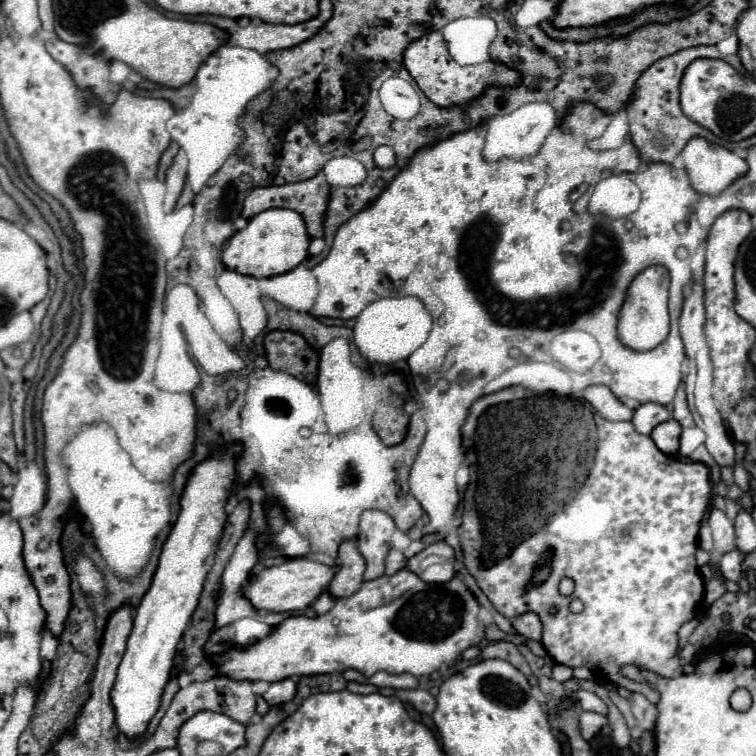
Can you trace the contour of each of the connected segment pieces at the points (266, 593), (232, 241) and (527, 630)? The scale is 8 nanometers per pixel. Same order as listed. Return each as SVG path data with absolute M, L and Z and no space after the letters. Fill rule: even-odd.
M295 558L287 560L279 566L263 568L255 574L255 580L249 580L247 586L243 586L243 596L251 602L255 610L267 610L267 612L301 612L307 606L311 606L317 596L329 586L331 576L337 568L329 568L321 562L313 562L307 558Z
M271 208L253 216L243 230L229 238L221 260L225 268L235 270L239 274L253 278L271 278L299 266L307 258L307 246L309 236L301 214L297 214L295 210Z
M535 612L521 614L521 616L513 618L511 624L519 636L523 636L527 640L541 640L541 620Z

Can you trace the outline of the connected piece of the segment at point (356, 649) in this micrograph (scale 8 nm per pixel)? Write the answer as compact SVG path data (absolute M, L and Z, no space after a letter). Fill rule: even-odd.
M403 568L393 576L381 576L365 582L353 596L339 598L335 608L325 616L289 616L269 636L247 646L229 646L215 662L217 674L231 680L265 680L277 682L291 676L309 676L343 672L347 668L361 670L365 676L373 676L383 670L389 674L413 674L429 676L441 664L455 664L463 650L477 646L485 636L485 624L479 618L479 604L467 590L463 580L453 578L447 584L427 584L413 572Z

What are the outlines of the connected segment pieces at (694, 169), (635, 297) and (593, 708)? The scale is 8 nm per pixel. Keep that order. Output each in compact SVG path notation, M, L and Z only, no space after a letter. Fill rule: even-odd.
M701 136L691 138L681 154L691 186L699 194L715 196L723 192L735 176L743 176L743 172L747 172L747 162L741 156L723 146L711 144Z
M647 266L643 272L639 272L629 288L627 298L619 312L617 322L617 336L619 340L635 350L635 352L647 352L663 344L669 336L669 310L667 310L667 298L669 298L669 272L665 266Z
M577 690L575 692L575 700L579 702L581 710L587 710L587 712L597 712L597 714L603 714L607 716L607 704L593 692L587 692L587 690Z

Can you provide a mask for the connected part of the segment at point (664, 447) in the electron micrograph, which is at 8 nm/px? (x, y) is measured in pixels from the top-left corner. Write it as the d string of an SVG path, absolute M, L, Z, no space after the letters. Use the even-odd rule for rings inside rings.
M667 420L667 422L653 428L651 440L655 442L655 446L663 454L677 454L677 450L679 450L679 434L681 434L679 422Z

